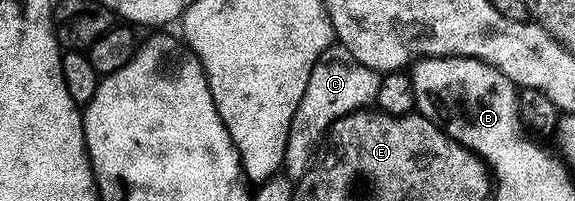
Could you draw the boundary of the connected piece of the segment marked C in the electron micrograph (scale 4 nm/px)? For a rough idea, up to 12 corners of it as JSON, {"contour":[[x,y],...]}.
{"contour":[[340,44],[312,70],[284,169],[305,178],[329,127],[370,109],[382,75]]}

